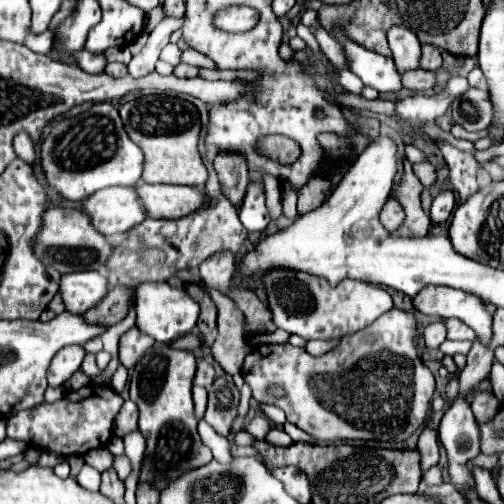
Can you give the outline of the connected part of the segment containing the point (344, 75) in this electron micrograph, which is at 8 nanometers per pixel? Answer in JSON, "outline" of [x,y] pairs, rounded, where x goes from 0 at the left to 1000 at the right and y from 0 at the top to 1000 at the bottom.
{"outline":[[[661,131],[661,139],[669,143],[669,167],[681,171],[688,183],[700,183],[700,187],[712,187],[716,175],[720,175],[720,163],[712,159],[708,147],[700,147],[696,139],[673,139]]]}

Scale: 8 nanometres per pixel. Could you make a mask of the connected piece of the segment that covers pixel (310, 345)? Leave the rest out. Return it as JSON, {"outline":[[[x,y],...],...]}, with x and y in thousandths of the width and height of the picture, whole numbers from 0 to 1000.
{"outline":[[[673,669],[649,679],[641,675],[615,675],[605,685],[605,694],[621,706],[637,706],[667,688],[677,673],[679,669]]]}

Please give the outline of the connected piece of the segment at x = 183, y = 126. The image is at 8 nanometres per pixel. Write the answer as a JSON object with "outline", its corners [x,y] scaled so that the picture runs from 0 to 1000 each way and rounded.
{"outline":[[[327,187],[280,190],[260,202],[236,206],[236,226],[248,246],[252,270],[280,294],[284,317],[284,361],[292,365],[363,365],[363,369],[403,369],[411,357],[411,337],[399,325],[391,302],[395,274],[395,222],[391,214],[359,194],[339,194]]]}

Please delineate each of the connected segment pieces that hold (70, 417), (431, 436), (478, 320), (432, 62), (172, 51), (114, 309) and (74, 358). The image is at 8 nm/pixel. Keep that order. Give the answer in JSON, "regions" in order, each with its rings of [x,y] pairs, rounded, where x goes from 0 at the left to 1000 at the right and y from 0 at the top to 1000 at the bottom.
{"regions":[[[[177,762],[149,778],[129,778],[121,794],[97,802],[85,798],[62,813],[46,813],[14,829],[14,865],[26,873],[46,873],[89,897],[113,897],[121,905],[165,905],[177,893],[212,885],[224,833],[244,806],[244,790],[208,762]]],[[[843,849],[831,861],[831,881],[827,881],[831,897],[835,897],[835,917],[839,917],[839,937],[855,925],[863,925],[871,917],[871,881],[867,881],[867,853],[859,849]]],[[[851,567],[819,591],[819,607],[847,627],[911,631],[942,655],[958,683],[974,679],[974,627],[966,623],[958,595],[938,583],[891,567]]],[[[839,87],[835,135],[843,135],[843,139],[871,139],[871,135],[875,135],[875,103],[871,103],[867,91]]],[[[333,85],[317,107],[317,117],[335,123],[343,131],[357,125],[361,99],[345,85]]],[[[232,567],[224,575],[212,579],[212,587],[204,587],[204,595],[196,595],[196,603],[188,603],[188,611],[181,611],[181,619],[165,623],[165,635],[181,635],[181,643],[232,643],[236,635],[248,631],[252,623],[252,603],[264,599],[264,571],[244,571]]],[[[125,690],[125,698],[109,702],[109,714],[101,714],[101,730],[93,734],[93,758],[97,766],[125,766],[161,726],[169,710],[165,690]]]]}

